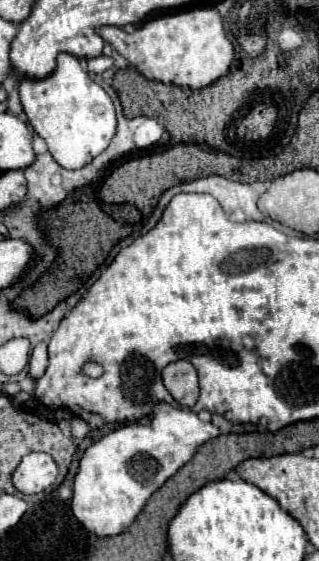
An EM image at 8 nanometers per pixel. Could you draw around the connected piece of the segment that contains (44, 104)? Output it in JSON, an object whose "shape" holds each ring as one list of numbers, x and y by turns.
{"shape":[[68,53,58,55,58,67,48,79,22,79,20,101,34,131,46,141,50,155,64,169,82,169,98,157,116,135,116,109,110,95,88,77,80,61]]}

